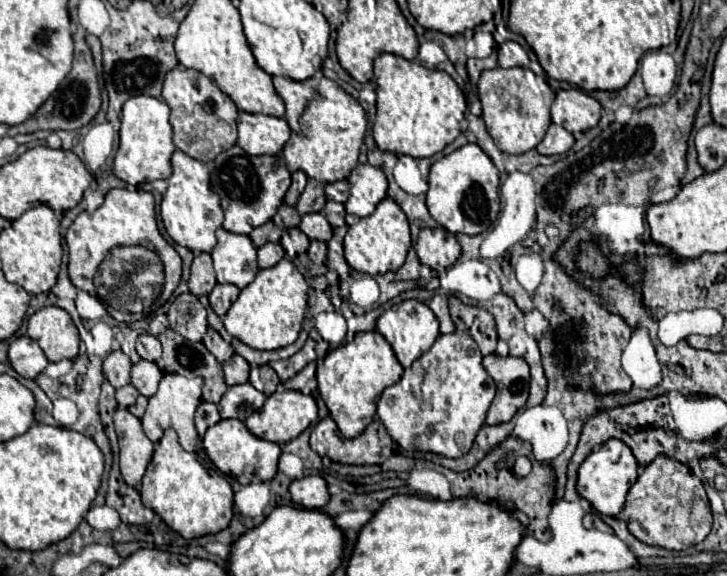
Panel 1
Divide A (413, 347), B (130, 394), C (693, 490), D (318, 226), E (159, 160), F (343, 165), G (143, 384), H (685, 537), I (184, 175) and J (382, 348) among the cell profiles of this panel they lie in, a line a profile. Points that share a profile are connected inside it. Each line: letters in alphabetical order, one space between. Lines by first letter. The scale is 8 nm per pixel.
A
B
C H
D
E
F
G
I
J

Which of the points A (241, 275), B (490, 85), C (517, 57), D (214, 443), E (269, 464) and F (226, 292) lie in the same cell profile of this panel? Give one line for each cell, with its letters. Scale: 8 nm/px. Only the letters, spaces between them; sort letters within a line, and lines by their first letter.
A
B
C
D E
F

